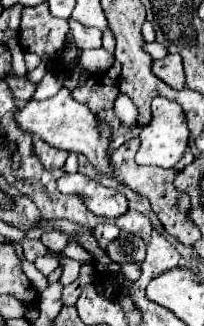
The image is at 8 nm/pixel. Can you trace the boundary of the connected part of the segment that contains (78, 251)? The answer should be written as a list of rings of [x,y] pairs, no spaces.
[[[70,242],[64,248],[63,253],[70,259],[75,259],[80,263],[91,263],[92,256],[79,244]]]

